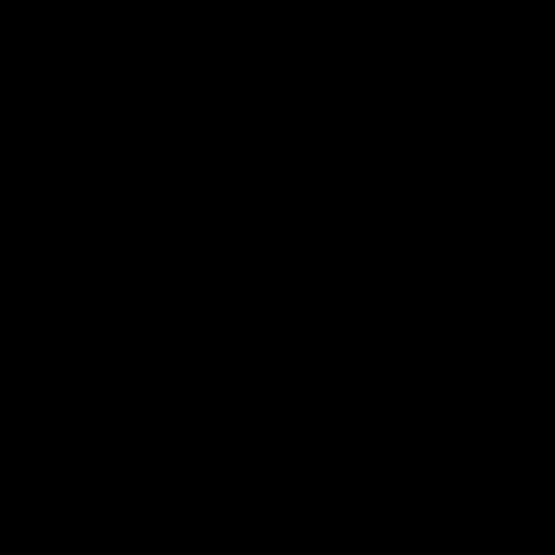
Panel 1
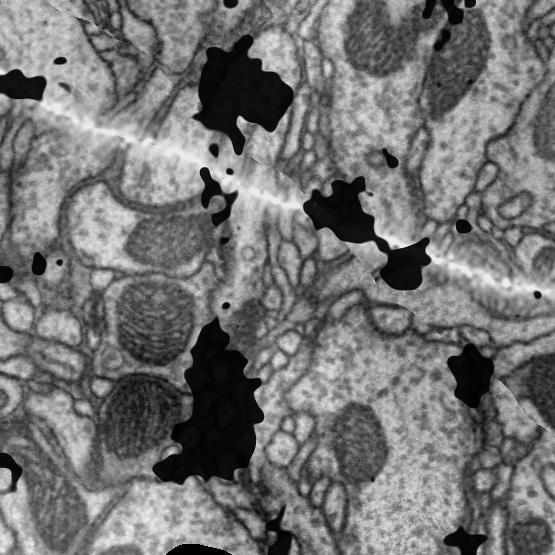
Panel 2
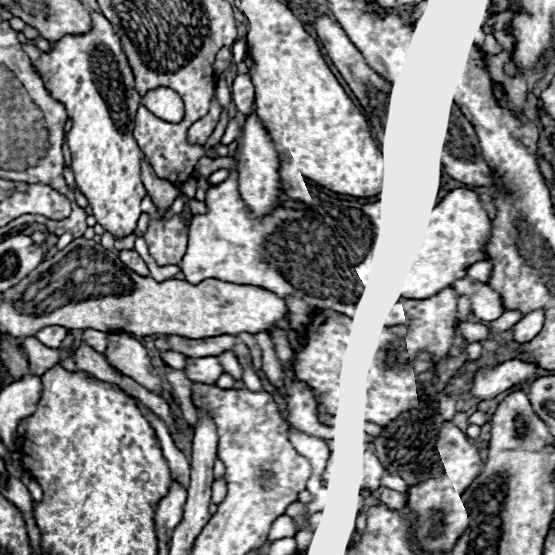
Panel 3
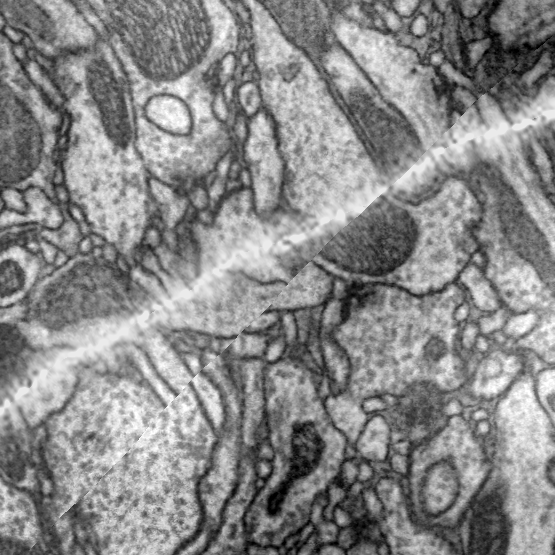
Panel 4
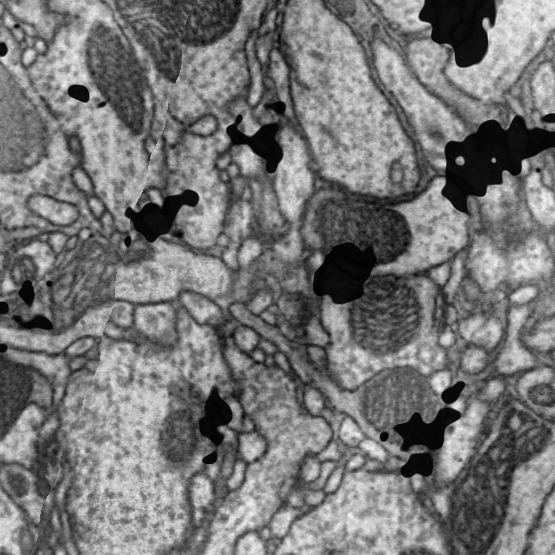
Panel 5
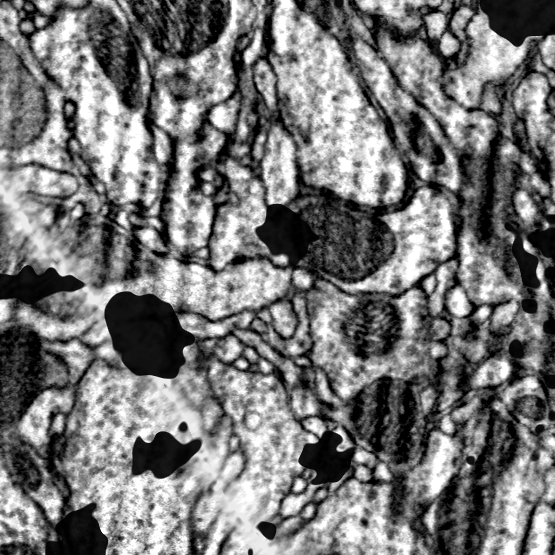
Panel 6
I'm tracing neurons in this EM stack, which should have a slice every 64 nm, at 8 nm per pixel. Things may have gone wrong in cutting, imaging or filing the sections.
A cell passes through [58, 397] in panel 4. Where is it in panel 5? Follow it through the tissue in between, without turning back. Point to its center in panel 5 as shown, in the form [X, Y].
[19, 446]

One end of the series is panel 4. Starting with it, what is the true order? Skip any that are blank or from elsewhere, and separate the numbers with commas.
4, 3, 6, 5, 2

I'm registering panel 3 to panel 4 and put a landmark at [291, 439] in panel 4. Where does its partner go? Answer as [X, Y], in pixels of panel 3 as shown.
[247, 467]

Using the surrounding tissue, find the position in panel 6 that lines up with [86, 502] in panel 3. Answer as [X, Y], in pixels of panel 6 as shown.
[112, 501]

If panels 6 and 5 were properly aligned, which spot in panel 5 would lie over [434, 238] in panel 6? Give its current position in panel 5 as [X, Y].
[447, 227]

